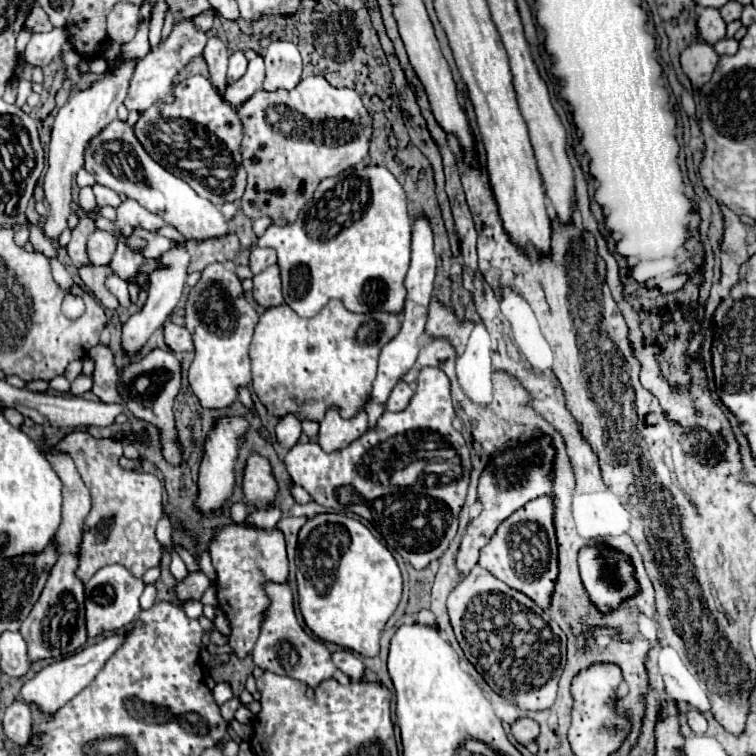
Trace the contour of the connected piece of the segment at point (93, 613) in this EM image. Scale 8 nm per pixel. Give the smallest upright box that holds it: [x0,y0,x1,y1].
[86,564,144,638]

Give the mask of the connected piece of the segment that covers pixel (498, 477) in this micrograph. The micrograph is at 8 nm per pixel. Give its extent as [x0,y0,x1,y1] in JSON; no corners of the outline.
[456,438,554,576]

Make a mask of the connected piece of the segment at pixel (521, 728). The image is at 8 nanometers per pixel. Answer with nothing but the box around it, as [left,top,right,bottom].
[511,718,538,746]

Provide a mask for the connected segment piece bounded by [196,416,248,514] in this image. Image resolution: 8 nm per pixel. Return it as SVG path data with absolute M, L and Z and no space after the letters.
M222 418L216 422L214 430L206 438L206 452L200 464L200 478L198 478L198 510L212 514L216 512L230 496L234 486L234 462L238 454L238 442L244 436L248 422L244 418Z

